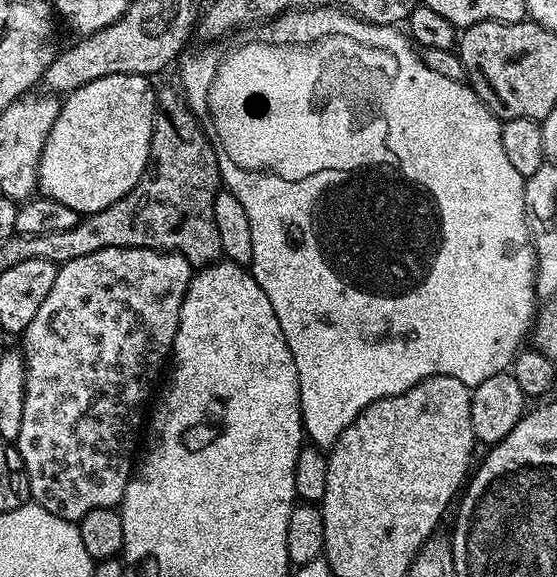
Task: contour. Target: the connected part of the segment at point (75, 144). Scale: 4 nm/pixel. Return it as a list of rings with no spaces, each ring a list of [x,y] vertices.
[[[114,73],[67,92],[60,104],[58,121],[54,121],[50,137],[46,137],[46,149],[42,149],[42,161],[38,165],[38,191],[43,198],[70,205],[70,209],[83,217],[112,207],[138,185],[148,164],[152,126],[156,120],[157,88],[152,83],[146,75]]]

